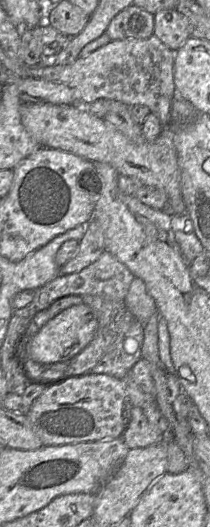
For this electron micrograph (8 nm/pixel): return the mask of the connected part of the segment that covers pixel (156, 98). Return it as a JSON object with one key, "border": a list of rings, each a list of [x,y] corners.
{"border":[[[154,34],[147,39],[113,40],[85,58],[69,65],[48,62],[30,68],[30,77],[62,83],[75,92],[83,105],[98,99],[120,101],[129,107],[145,105],[160,120],[162,130],[169,128],[169,113],[174,98],[174,56]]]}

